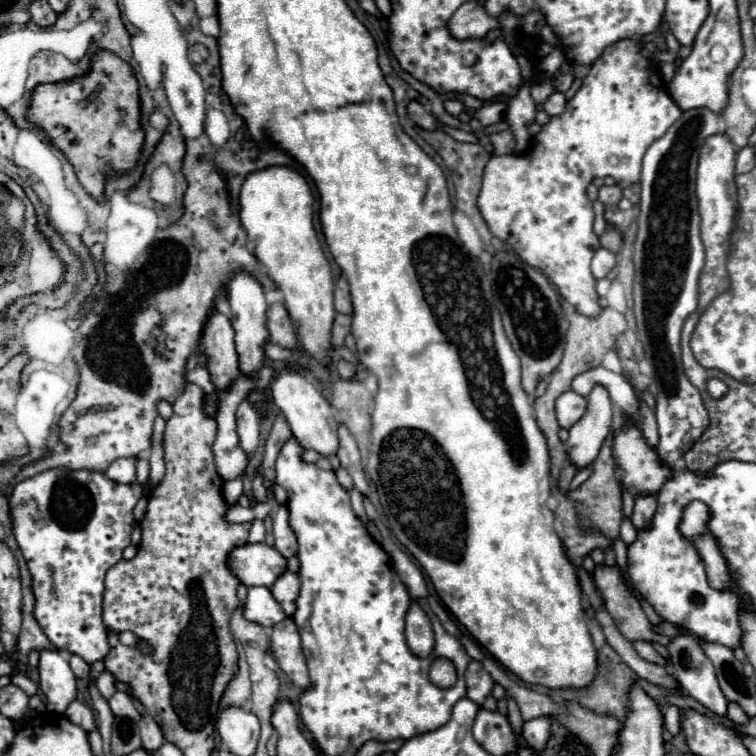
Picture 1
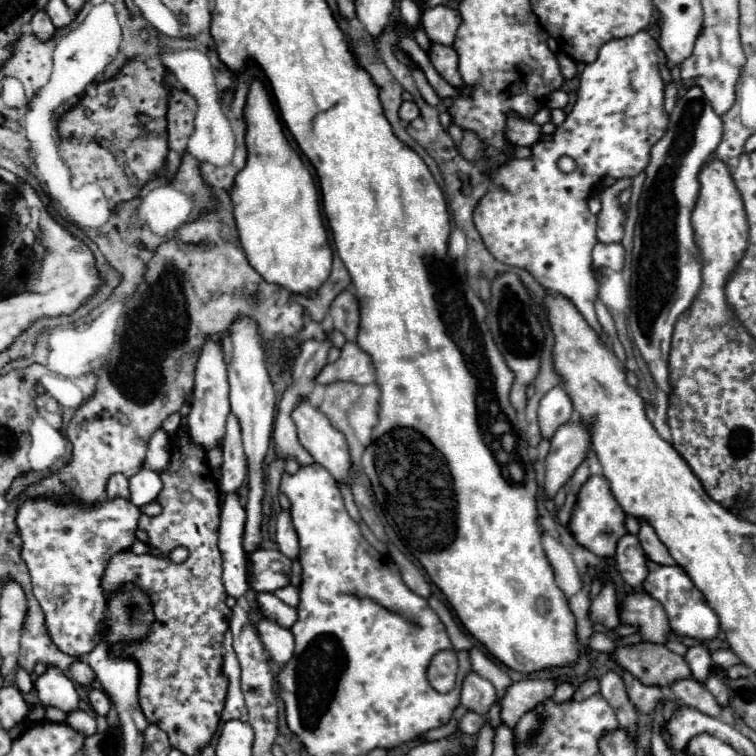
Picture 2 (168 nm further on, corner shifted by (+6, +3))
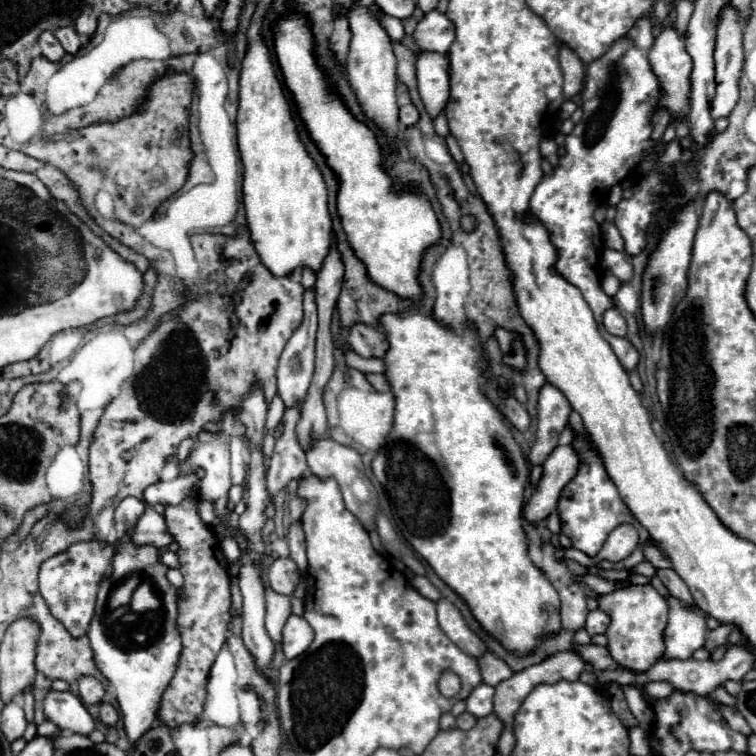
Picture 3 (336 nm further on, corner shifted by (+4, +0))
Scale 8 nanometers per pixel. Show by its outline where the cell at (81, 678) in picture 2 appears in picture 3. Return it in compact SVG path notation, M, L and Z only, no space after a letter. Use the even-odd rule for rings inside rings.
M81 677L79 679L79 695L81 695L83 703L97 705L103 701L105 685L101 685L101 681L97 681L95 677Z

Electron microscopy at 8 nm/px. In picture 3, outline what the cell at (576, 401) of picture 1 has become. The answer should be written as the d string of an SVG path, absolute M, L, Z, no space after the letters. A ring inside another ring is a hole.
M545 383L539 391L539 427L537 443L529 451L531 465L541 465L557 447L557 439L567 427L569 413L571 405L565 395L551 383Z

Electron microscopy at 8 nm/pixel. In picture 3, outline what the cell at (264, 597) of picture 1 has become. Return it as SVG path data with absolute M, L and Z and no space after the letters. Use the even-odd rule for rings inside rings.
M291 615L283 629L283 653L287 659L301 655L313 641L313 629L303 617Z

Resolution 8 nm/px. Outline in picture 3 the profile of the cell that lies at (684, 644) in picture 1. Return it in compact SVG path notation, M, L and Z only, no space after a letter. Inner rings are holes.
M721 623L717 629L711 629L711 631L707 633L705 647L707 647L709 651L713 651L715 647L725 645L725 643L727 643L727 637L729 637L729 633L731 633L731 629L733 629L731 623Z

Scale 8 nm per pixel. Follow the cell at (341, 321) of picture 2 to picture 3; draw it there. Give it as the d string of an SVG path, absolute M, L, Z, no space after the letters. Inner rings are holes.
M353 325L349 329L347 337L351 349L361 357L377 357L383 359L383 355L389 349L387 335L379 329L369 329L369 325Z

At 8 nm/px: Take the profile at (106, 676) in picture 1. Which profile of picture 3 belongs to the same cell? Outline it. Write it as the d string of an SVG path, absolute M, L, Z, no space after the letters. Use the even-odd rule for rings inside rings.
M101 703L99 719L101 719L105 725L115 725L115 723L119 721L119 715L117 715L117 711L113 709L113 705L109 705L109 703Z

